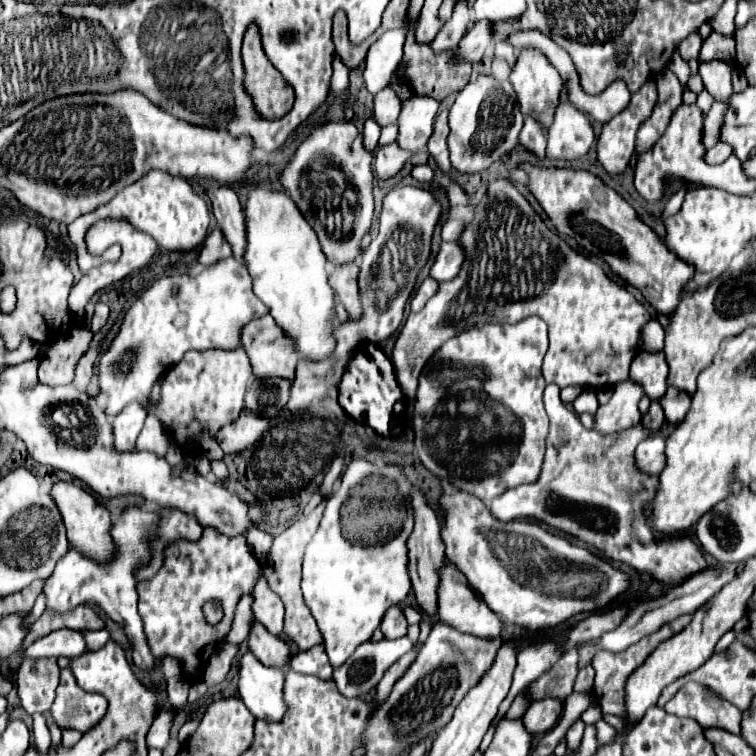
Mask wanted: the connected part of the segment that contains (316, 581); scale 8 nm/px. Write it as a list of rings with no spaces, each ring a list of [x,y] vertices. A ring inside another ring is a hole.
[[[350,462],[340,478],[338,490],[326,502],[324,518],[318,526],[318,532],[310,540],[304,554],[302,570],[302,592],[306,606],[318,622],[318,628],[324,638],[324,648],[332,666],[344,664],[350,654],[366,640],[372,638],[374,630],[380,626],[386,610],[394,604],[400,604],[412,584],[408,574],[408,548],[406,540],[412,532],[412,518],[404,522],[402,532],[378,548],[360,548],[346,542],[340,534],[340,506],[350,496],[350,490],[364,482],[372,472],[382,472],[380,468],[366,466],[364,462]]]

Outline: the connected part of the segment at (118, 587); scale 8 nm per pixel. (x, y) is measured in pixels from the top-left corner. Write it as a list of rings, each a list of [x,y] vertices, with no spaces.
[[[128,508],[120,516],[120,520],[112,526],[112,536],[118,546],[118,554],[114,562],[108,566],[98,566],[92,560],[84,558],[80,552],[70,548],[70,552],[56,564],[54,574],[44,582],[44,596],[46,596],[46,610],[50,612],[68,612],[74,610],[78,604],[96,604],[100,610],[106,612],[114,622],[118,622],[124,628],[124,634],[128,636],[128,642],[132,646],[132,660],[136,668],[144,672],[152,672],[156,668],[156,658],[150,652],[148,638],[144,632],[142,618],[138,614],[138,592],[134,588],[134,568],[144,564],[150,558],[150,546],[148,540],[154,534],[158,514],[144,512],[140,508]]]

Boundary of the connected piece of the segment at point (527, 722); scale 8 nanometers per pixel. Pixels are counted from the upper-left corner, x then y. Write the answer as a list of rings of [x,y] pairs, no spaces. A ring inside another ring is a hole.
[[[538,700],[528,706],[522,716],[522,724],[530,734],[544,734],[554,728],[562,712],[560,700]]]

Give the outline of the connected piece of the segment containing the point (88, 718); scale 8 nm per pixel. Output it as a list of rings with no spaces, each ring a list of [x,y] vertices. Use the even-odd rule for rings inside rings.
[[[70,668],[62,670],[62,680],[56,692],[56,700],[50,708],[52,720],[60,730],[78,730],[78,732],[88,732],[94,728],[102,716],[106,714],[108,700],[102,694],[94,692],[84,692],[78,688]],[[54,712],[68,712],[64,716],[56,716]]]

